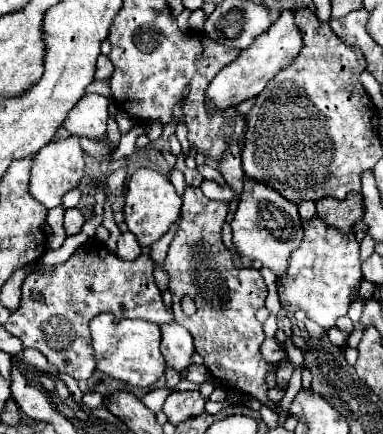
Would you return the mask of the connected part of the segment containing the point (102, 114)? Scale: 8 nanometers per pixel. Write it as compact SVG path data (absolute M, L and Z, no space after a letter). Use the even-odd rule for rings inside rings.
M88 93L80 99L80 103L70 111L70 115L66 117L66 121L62 123L62 127L76 137L88 137L92 141L106 141L108 145L108 159L100 161L102 173L108 173L112 155L116 151L116 147L110 143L110 139L106 137L106 121L108 121L108 107L110 107L110 99L104 95L96 95L96 93Z

